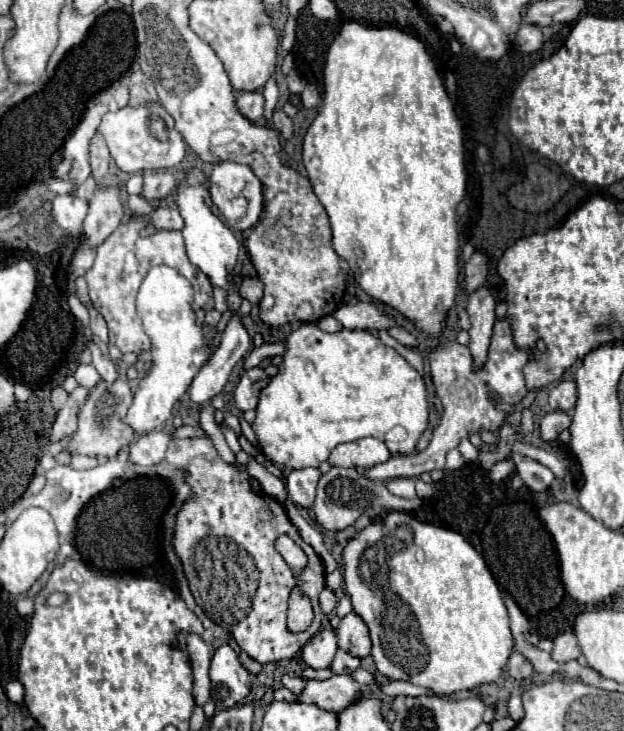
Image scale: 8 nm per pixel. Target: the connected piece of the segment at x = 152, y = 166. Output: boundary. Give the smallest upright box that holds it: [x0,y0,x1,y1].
[99,103,185,173]

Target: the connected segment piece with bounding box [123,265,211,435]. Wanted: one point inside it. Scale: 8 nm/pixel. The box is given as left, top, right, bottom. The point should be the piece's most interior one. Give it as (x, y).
(164, 303)

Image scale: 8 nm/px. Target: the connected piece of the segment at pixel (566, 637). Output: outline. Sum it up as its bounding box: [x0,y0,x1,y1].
[551,633,579,663]

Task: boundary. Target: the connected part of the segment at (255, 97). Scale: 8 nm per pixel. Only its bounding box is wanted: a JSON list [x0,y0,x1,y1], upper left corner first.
[237,91,265,121]

